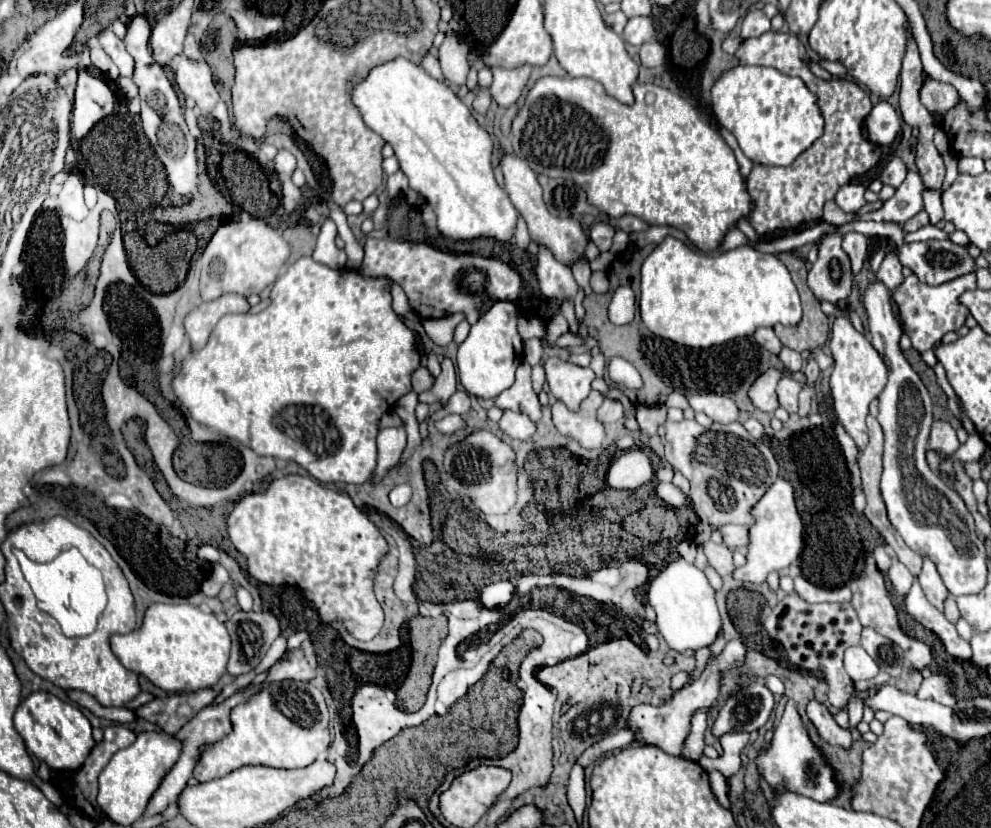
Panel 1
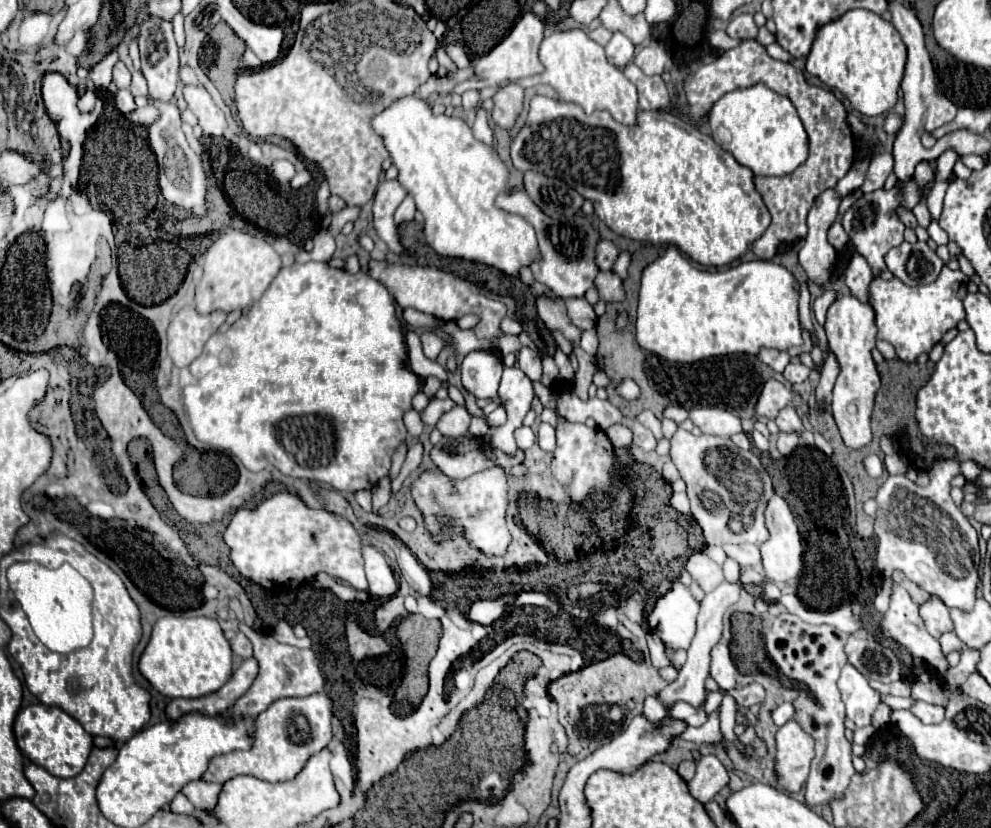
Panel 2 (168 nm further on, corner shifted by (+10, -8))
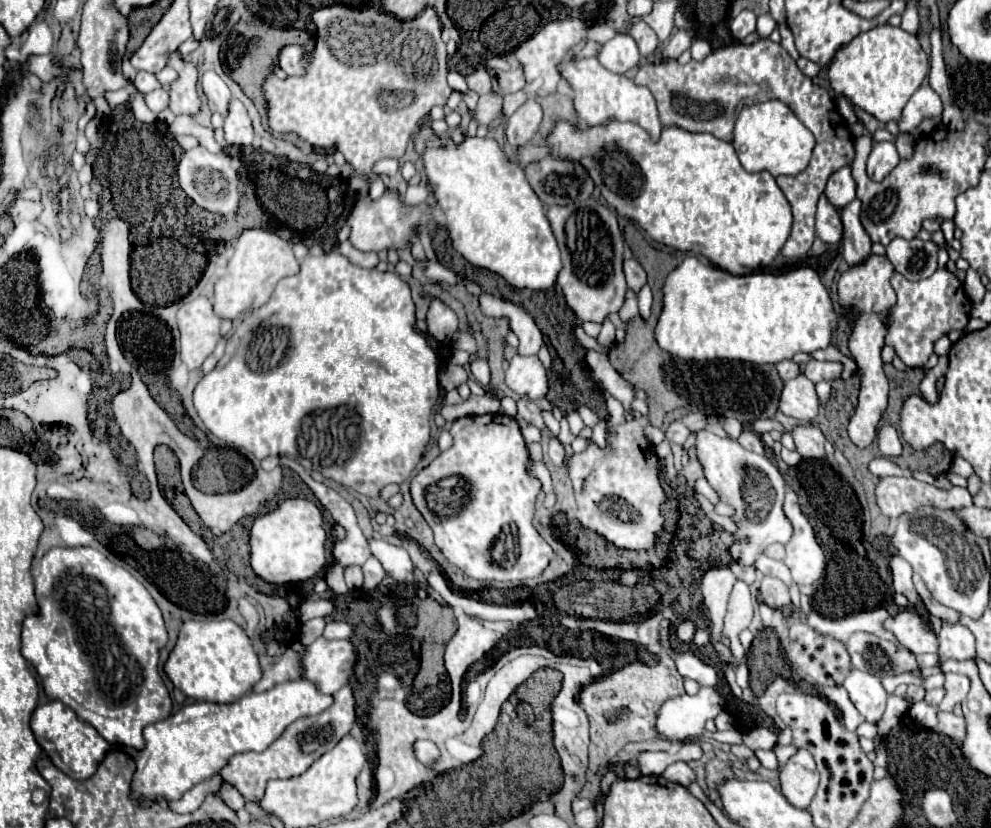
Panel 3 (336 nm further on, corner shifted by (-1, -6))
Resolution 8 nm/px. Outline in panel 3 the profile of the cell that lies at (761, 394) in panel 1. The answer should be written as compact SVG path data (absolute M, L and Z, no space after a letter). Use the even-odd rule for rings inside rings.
M799 375L799 377L791 379L791 381L787 381L785 387L783 387L783 393L781 393L779 409L785 415L795 417L795 419L799 419L803 423L813 421L813 417L819 411L815 383L809 381L805 375Z

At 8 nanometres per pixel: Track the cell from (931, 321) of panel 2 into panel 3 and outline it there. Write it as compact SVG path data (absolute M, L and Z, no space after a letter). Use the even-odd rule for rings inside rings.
M947 269L935 271L931 277L921 281L907 281L901 273L891 277L891 285L897 293L897 303L889 311L885 345L893 347L897 357L907 367L923 367L933 353L933 345L939 337L953 329L965 329L969 321L971 301L963 291L963 283Z

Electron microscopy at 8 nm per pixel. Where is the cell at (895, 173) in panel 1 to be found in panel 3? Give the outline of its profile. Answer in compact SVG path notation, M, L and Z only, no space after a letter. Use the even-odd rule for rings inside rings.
M881 141L873 143L873 149L867 159L867 175L873 181L883 181L899 163L899 153L895 149L895 143Z

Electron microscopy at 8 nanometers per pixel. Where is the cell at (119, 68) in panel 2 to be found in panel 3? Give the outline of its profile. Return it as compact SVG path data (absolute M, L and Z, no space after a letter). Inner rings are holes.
M139 71L137 73L137 79L133 81L135 87L141 91L141 93L149 93L153 89L161 89L161 83L157 81L157 77L153 73L147 73L147 71Z

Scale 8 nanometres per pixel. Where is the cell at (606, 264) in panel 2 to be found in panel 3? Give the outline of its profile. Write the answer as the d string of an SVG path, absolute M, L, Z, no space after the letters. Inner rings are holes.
M625 259L623 271L625 271L625 277L627 277L629 289L637 295L637 293L641 291L641 287L647 283L647 273L645 273L643 267L637 263L637 259Z

